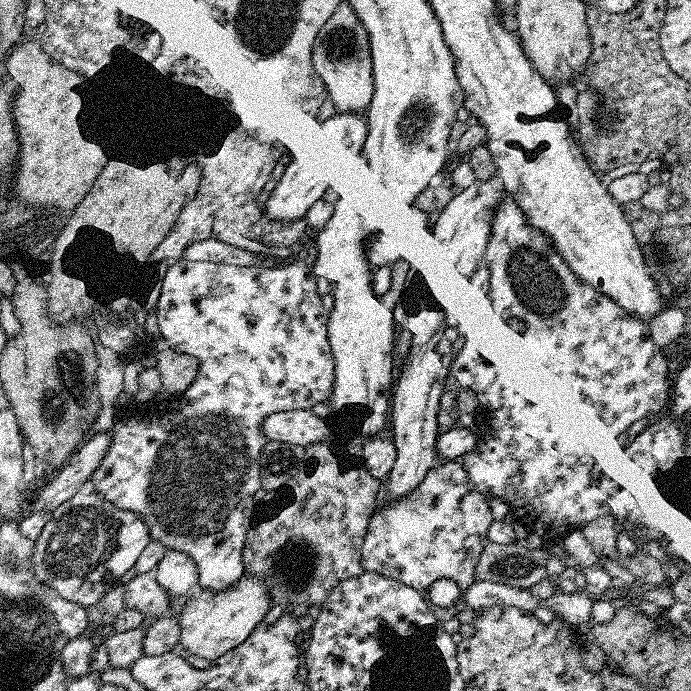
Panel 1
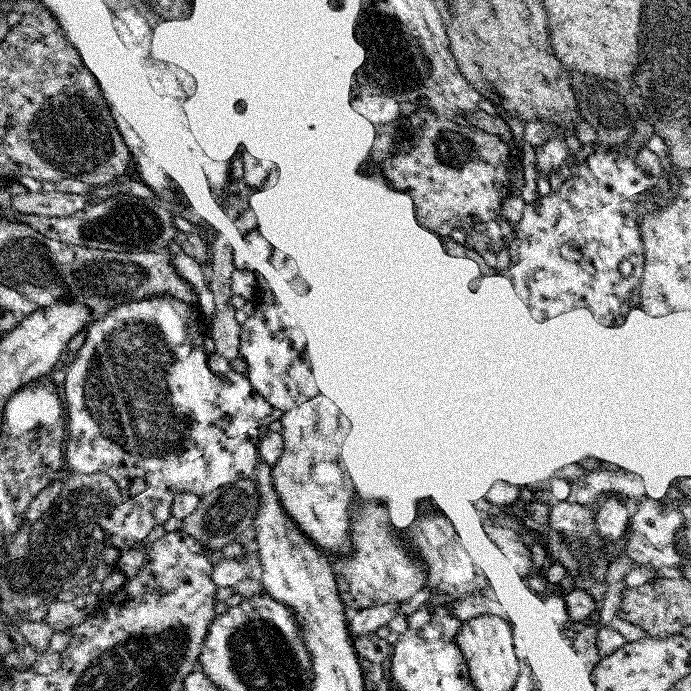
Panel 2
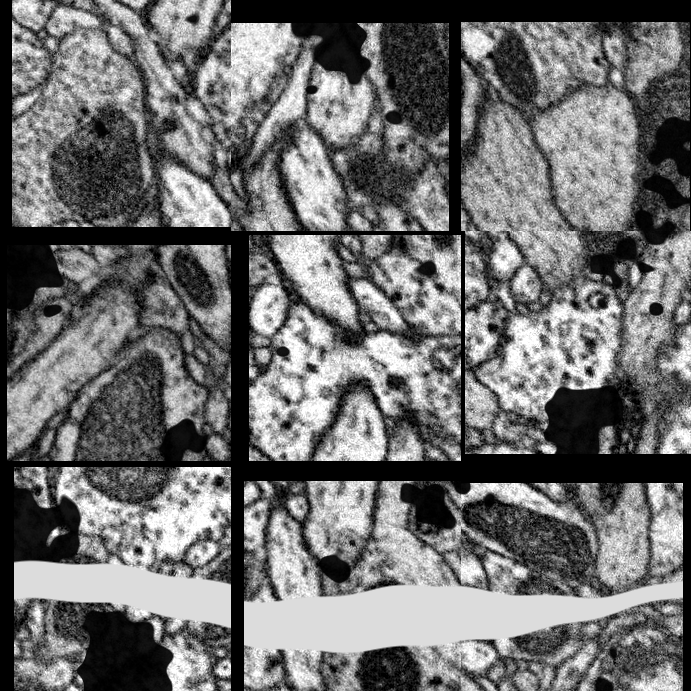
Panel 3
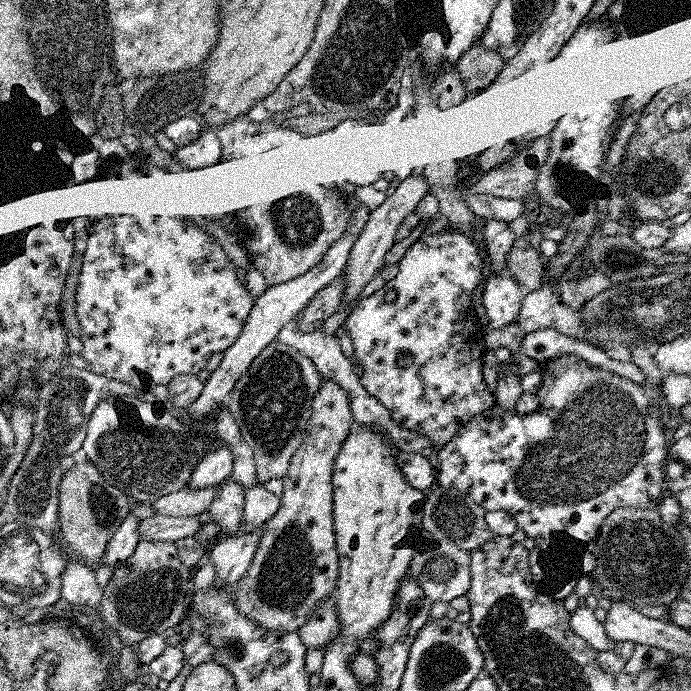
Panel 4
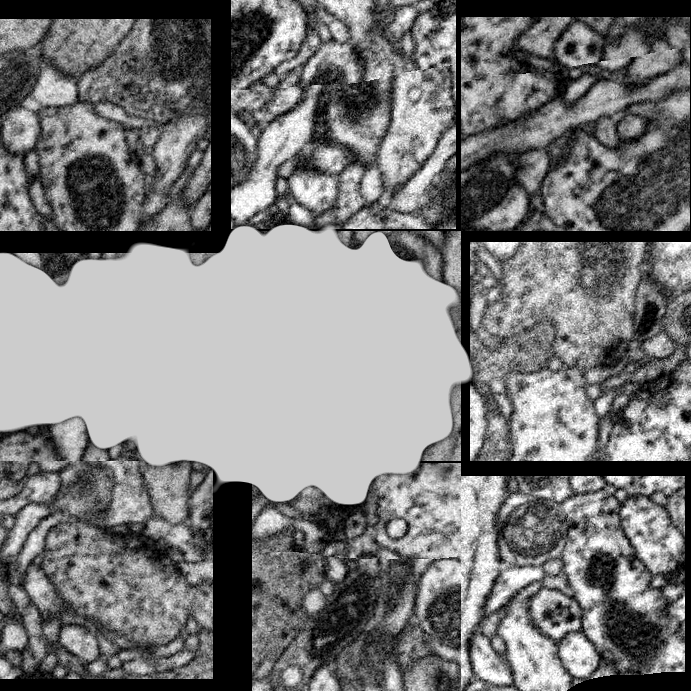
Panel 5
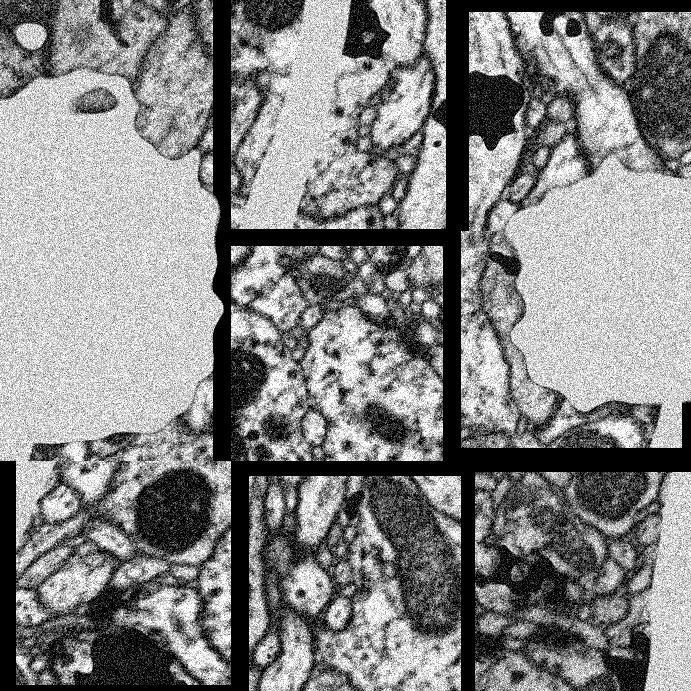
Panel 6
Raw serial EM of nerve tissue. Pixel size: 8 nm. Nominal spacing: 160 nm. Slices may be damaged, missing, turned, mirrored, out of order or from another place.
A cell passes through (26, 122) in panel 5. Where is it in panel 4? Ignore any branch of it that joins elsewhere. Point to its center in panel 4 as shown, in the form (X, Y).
(205, 153)

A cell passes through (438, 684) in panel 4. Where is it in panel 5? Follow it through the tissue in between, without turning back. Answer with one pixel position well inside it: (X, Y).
(554, 612)

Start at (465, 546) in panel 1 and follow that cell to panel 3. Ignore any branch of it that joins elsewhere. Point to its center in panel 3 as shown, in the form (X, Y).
(257, 667)

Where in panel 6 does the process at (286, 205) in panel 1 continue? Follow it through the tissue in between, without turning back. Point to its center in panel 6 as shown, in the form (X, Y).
(406, 103)

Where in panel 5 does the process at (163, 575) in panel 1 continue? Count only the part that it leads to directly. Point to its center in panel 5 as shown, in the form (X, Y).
(315, 190)

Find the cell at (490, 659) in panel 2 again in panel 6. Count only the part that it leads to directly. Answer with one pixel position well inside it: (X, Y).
(81, 581)

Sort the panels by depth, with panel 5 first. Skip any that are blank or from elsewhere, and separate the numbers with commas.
5, 4, 2, 3, 6, 1

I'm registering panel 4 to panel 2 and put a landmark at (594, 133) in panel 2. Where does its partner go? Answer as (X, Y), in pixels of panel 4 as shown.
(149, 151)

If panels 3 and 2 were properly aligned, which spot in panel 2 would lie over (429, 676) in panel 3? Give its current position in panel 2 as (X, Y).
(421, 538)

